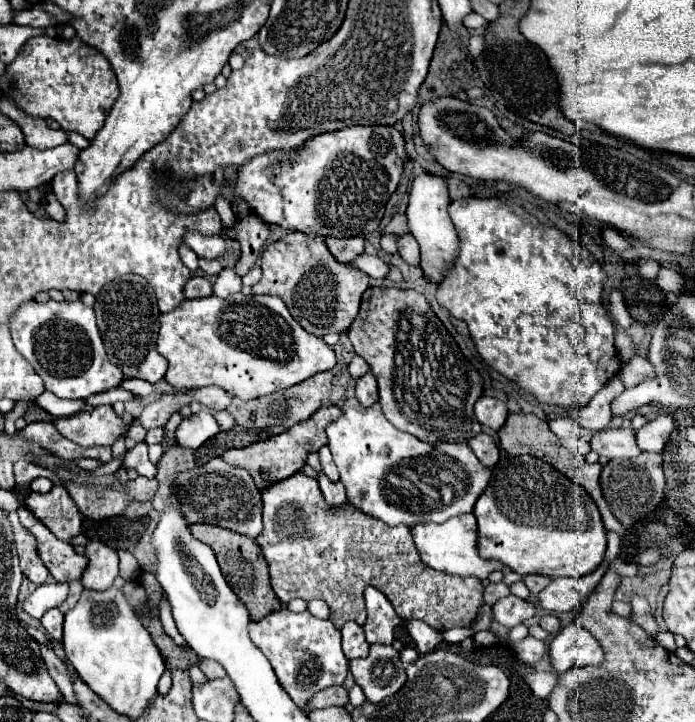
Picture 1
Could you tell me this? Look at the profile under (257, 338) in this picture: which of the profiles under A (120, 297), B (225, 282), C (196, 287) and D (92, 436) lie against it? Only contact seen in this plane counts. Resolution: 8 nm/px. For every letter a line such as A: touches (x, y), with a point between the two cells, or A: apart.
A: touches (157, 348)
B: touches (226, 297)
C: touches (199, 297)
D: apart

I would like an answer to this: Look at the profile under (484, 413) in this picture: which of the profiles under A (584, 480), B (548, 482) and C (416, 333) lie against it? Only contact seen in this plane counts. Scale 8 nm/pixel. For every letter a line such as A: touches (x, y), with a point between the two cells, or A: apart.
A: touches (505, 422)
B: apart
C: touches (473, 410)

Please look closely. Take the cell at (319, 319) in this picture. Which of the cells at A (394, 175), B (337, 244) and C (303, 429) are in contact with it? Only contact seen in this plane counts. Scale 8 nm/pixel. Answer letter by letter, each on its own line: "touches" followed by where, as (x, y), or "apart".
A: touches (307, 233)
B: touches (334, 255)
C: apart

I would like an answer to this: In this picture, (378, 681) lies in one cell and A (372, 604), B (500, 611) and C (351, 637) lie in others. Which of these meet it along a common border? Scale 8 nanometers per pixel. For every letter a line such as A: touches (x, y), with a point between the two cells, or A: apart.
A: touches (381, 643)
B: apart
C: touches (361, 657)

